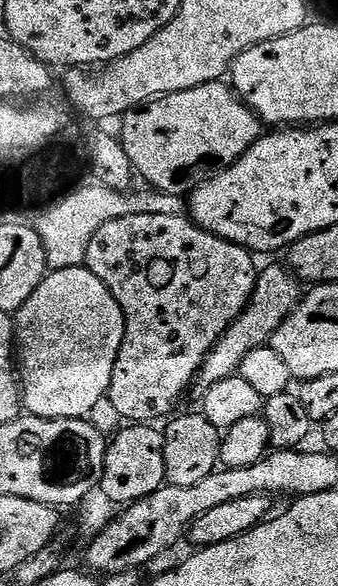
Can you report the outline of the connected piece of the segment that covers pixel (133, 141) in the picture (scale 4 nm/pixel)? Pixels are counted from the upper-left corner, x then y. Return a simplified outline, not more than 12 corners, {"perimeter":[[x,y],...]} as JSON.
{"perimeter":[[221,80],[128,110],[119,141],[152,189],[182,196],[201,165],[263,133]]}

